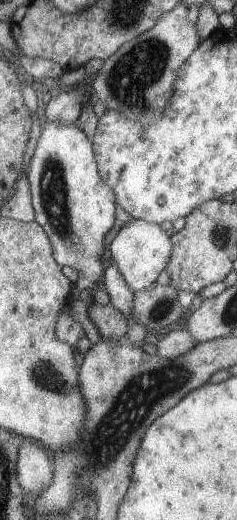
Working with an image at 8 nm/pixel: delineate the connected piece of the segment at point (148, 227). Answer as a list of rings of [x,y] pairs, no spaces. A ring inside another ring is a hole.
[[[132,219],[113,236],[108,250],[112,257],[110,261],[114,261],[129,288],[136,293],[142,288],[153,285],[158,273],[165,269],[172,251],[172,240],[158,224]]]

